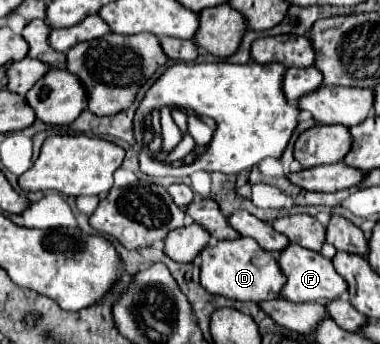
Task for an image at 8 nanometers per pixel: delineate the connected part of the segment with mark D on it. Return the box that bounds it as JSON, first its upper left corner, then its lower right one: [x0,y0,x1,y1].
[200,237,284,301]

